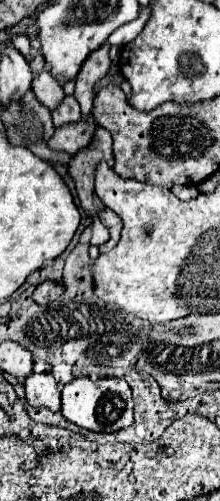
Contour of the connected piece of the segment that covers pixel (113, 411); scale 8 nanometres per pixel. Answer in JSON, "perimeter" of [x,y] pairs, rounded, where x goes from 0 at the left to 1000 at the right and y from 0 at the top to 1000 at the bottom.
{"perimeter":[[[391,750],[327,758],[282,774],[282,830],[355,854],[418,862],[536,862],[609,842],[591,770],[555,754],[409,758]]]}

